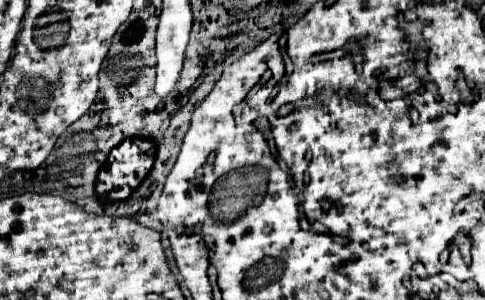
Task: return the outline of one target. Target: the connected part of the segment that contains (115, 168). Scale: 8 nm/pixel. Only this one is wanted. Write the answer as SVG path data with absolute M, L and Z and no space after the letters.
M132 137L122 141L118 147L114 147L108 155L108 161L102 165L100 175L98 175L98 183L96 183L96 193L100 197L100 201L110 203L110 201L120 201L120 199L128 199L132 195L132 191L146 179L146 175L150 173L152 165L154 165L154 157L156 157L156 143L150 139L142 139L142 137Z

